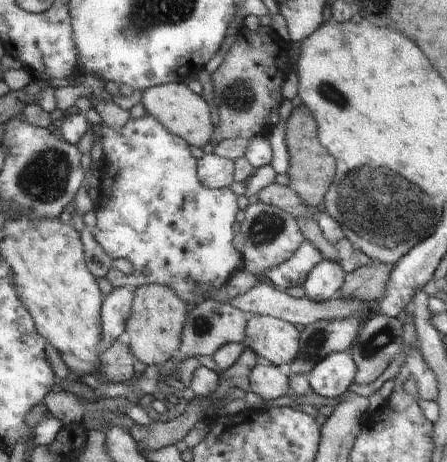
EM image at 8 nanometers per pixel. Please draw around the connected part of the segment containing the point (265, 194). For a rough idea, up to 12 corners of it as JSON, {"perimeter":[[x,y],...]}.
{"perimeter":[[273,182],[259,201],[280,207],[295,218],[315,217],[289,186]]}

